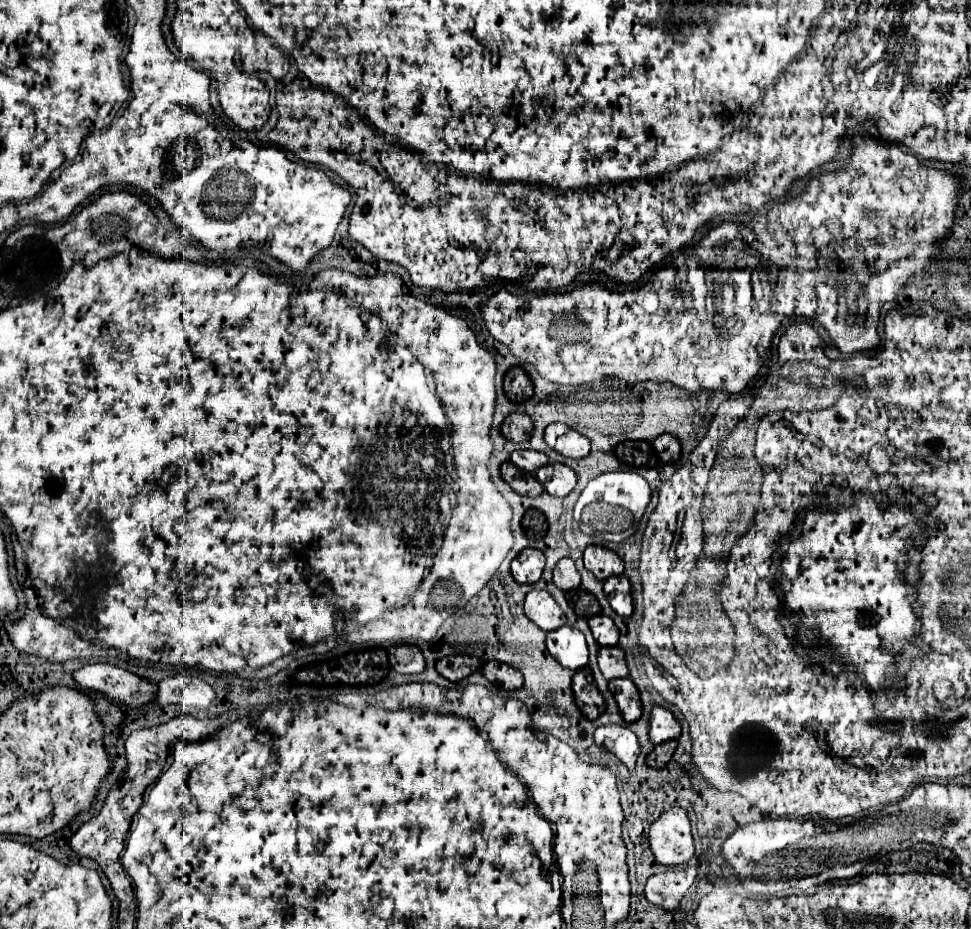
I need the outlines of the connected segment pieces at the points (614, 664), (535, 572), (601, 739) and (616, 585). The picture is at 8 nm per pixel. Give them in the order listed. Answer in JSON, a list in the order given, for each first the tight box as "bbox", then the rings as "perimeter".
[{"bbox":[598,646,628,680],"perimeter":[[[602,646],[598,650],[598,664],[606,680],[628,676],[624,650],[620,646]]]},{"bbox":[512,548,546,584],"perimeter":[[[524,548],[512,562],[512,576],[518,584],[534,584],[540,580],[546,558],[536,548]]]},{"bbox":[594,724,640,772],"perimeter":[[[606,724],[594,732],[594,740],[598,746],[604,746],[608,752],[616,754],[630,772],[634,770],[636,758],[640,754],[640,744],[638,744],[636,734],[630,728]]]},{"bbox":[604,574,634,616],"perimeter":[[[624,574],[608,578],[604,582],[604,592],[606,592],[606,596],[610,600],[610,606],[614,608],[616,614],[632,616],[632,612],[634,612],[632,588],[630,588],[630,580]]]}]

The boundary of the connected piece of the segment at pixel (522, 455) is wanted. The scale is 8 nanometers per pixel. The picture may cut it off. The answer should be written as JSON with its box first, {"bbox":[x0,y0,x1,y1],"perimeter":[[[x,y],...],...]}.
{"bbox":[510,450,548,472],"perimeter":[[[516,450],[516,452],[512,452],[510,460],[516,468],[526,470],[526,472],[536,472],[538,468],[548,464],[548,456],[542,452],[536,452],[536,450]]]}

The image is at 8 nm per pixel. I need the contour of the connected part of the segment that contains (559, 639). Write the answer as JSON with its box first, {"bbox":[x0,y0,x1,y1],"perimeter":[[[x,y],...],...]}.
{"bbox":[546,624,588,670],"perimeter":[[[564,624],[558,630],[548,632],[546,638],[548,650],[550,654],[564,666],[570,670],[578,670],[584,668],[588,664],[588,646],[586,646],[586,638],[584,634],[574,628]]]}

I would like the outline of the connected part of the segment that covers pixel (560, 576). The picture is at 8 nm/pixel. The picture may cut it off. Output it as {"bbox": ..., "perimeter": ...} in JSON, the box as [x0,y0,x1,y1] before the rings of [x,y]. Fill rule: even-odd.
{"bbox":[554,558,580,590],"perimeter":[[[562,558],[554,568],[554,584],[560,590],[574,590],[580,586],[580,572],[574,566],[572,558]]]}

